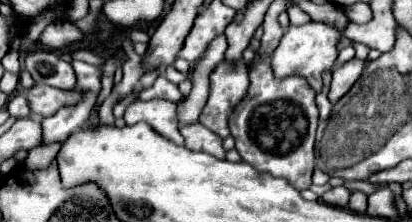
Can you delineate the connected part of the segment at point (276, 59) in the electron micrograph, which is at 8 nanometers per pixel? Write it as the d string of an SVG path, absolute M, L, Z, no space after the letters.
M305 23L305 25L291 25L287 29L287 33L283 35L279 47L275 49L275 53L271 55L271 67L273 67L273 75L275 79L285 79L289 75L299 75L303 77L315 91L321 91L323 83L321 83L321 73L325 69L333 69L335 59L337 59L337 41L339 41L341 33L325 23Z

